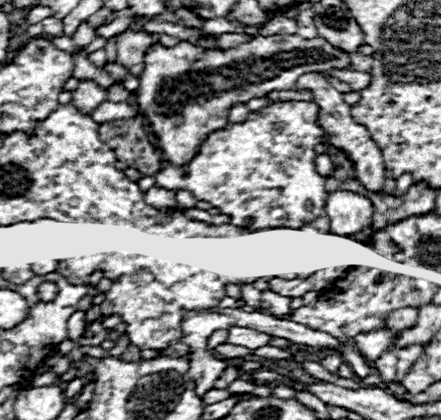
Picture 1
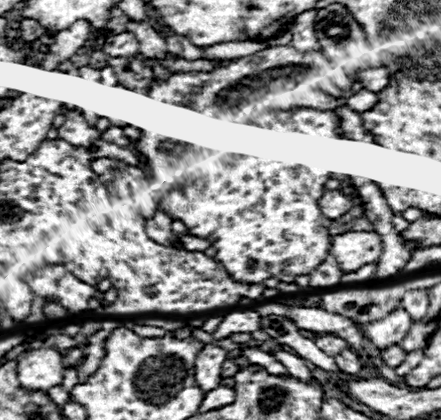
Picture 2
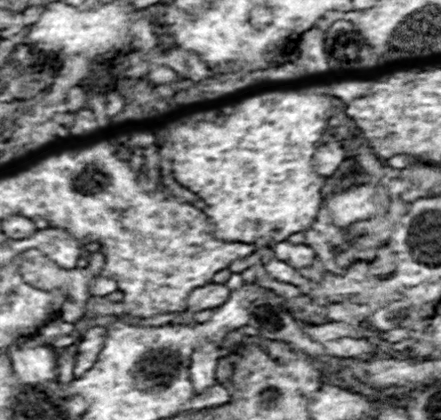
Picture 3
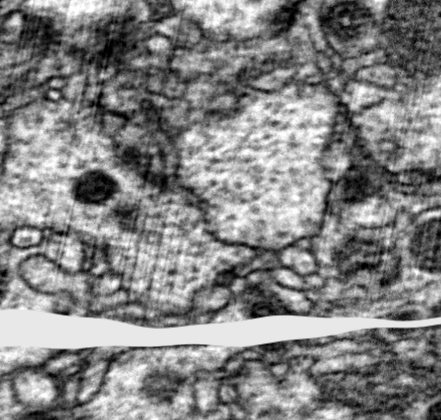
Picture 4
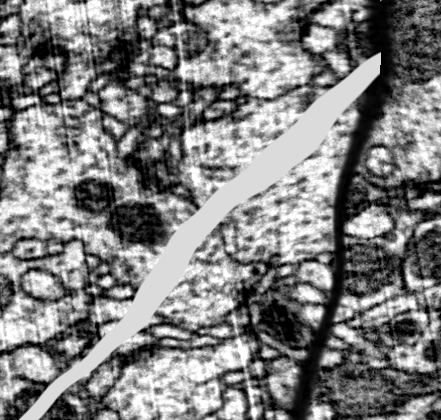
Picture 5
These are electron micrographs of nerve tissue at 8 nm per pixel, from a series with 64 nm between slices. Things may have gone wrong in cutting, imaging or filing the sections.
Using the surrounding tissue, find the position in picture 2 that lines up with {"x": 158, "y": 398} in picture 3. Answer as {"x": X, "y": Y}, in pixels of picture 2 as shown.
{"x": 163, "y": 408}

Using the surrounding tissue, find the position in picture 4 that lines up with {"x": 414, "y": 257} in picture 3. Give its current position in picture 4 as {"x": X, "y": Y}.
{"x": 417, "y": 263}

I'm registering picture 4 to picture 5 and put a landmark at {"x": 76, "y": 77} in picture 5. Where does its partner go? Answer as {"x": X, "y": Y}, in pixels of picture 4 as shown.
{"x": 76, "y": 71}

